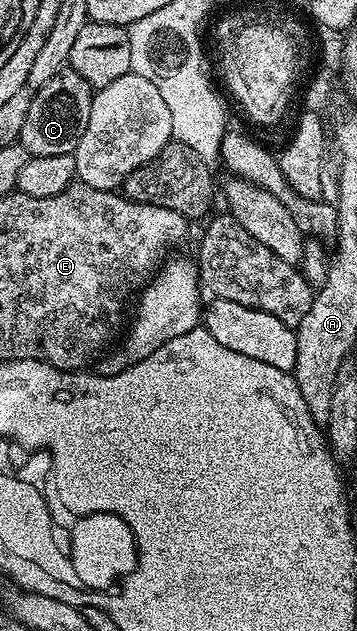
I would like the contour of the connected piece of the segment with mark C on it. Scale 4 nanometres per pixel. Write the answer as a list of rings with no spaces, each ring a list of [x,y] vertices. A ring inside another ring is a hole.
[[[68,66],[63,68],[56,78],[31,95],[28,118],[24,118],[20,142],[31,156],[73,153],[74,147],[80,142],[80,134],[84,134],[84,126],[88,126],[88,114],[92,110],[93,101],[94,92],[90,84]]]

